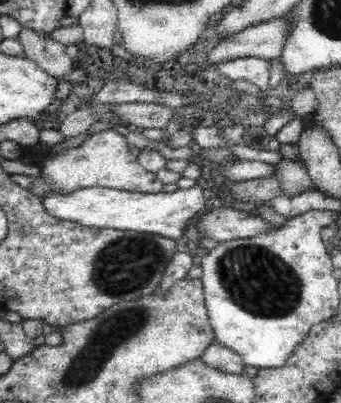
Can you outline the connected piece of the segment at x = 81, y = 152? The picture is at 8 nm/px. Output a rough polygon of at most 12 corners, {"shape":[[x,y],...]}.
{"shape":[[106,129],[73,148],[19,144],[42,170],[27,191],[157,193],[161,180]]}

